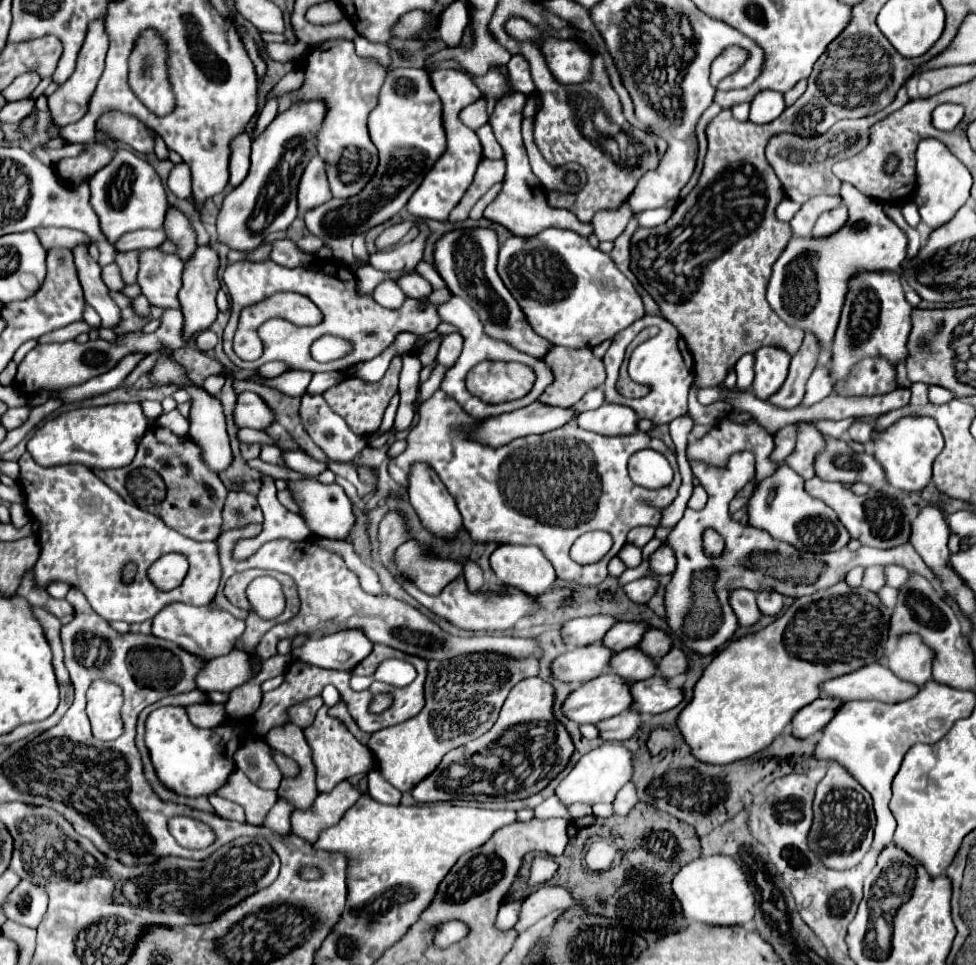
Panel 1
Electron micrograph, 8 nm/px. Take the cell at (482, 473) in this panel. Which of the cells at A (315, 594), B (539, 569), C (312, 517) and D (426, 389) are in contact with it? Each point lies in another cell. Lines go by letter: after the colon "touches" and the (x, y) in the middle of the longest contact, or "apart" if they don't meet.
A: apart
B: touches (538, 548)
C: apart
D: touches (429, 396)

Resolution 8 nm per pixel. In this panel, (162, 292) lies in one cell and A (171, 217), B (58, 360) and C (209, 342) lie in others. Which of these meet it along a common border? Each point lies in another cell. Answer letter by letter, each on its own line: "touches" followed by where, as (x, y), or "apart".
A: touches (179, 258)
B: touches (171, 307)
C: apart

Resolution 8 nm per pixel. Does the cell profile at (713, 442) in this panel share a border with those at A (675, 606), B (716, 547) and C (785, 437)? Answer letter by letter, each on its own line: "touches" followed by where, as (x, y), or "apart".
A: touches (728, 461)
B: apart
C: touches (773, 450)

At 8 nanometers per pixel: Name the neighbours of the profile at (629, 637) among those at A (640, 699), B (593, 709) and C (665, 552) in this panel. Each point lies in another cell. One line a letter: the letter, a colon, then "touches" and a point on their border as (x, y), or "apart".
A: apart
B: apart
C: apart

